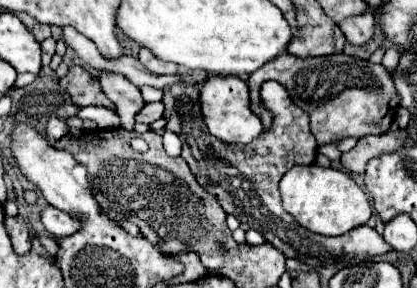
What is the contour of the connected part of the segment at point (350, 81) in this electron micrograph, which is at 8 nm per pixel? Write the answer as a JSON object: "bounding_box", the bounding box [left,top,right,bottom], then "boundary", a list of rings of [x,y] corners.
{"bounding_box":[249,53,399,145],"boundary":[[[281,53],[273,61],[265,63],[261,69],[253,71],[249,77],[251,89],[251,109],[263,121],[263,127],[269,129],[273,115],[265,109],[259,91],[261,83],[275,79],[281,83],[291,99],[309,113],[311,131],[319,145],[335,143],[345,137],[365,137],[373,133],[389,131],[389,125],[395,117],[395,107],[399,105],[399,95],[395,91],[393,79],[385,73],[383,65],[373,65],[359,57],[349,57],[345,53],[335,53],[329,57],[293,57]]]}

